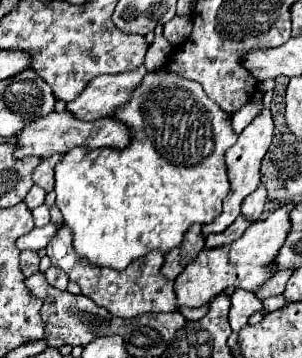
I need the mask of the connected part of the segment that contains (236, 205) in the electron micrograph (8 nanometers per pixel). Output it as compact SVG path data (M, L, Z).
M271 91L263 95L265 109L261 111L259 117L255 117L255 121L251 125L247 125L243 129L243 133L239 135L237 143L227 151L227 177L229 177L229 183L231 183L231 191L229 191L229 195L223 201L223 213L219 217L215 217L209 225L203 225L203 229L201 229L203 239L207 239L207 235L211 235L211 233L223 233L229 227L229 223L235 217L241 215L241 203L243 203L243 199L251 191L255 191L257 185L259 185L259 165L261 165L261 159L267 153L269 145L271 145L271 135L273 135L273 119L271 119L271 113L269 113L271 99L273 99Z

